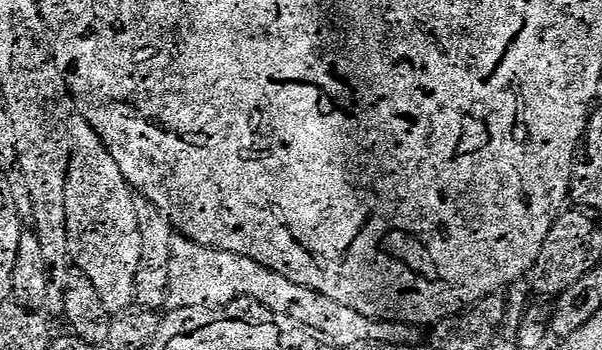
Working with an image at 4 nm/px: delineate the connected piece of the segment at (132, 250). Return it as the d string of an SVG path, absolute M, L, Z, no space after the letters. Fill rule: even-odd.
M79 115L73 116L70 126L72 139L72 158L66 179L66 231L68 232L68 252L70 261L80 269L98 287L98 295L102 295L102 303L106 303L106 311L114 315L123 309L133 308L136 299L136 276L138 263L142 259L142 231L140 230L141 210L136 210L137 194L131 185L118 171L118 163L114 163L114 155L106 151L106 143Z

